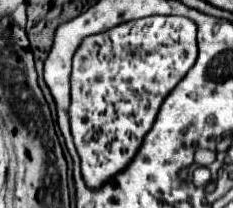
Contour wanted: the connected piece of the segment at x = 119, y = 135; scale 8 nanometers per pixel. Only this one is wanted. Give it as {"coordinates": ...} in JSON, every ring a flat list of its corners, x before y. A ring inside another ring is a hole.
{"coordinates":[[149,16,83,40,73,56,68,114,87,188,101,188,129,166,161,102,195,64,195,34,197,26,189,18]]}

